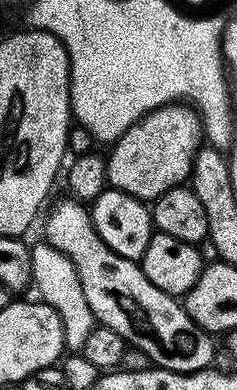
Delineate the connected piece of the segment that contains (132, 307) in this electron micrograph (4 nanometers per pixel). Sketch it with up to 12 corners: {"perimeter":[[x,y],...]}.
{"perimeter":[[75,199],[43,240],[71,259],[99,324],[157,369],[216,357],[183,304],[122,259]]}

